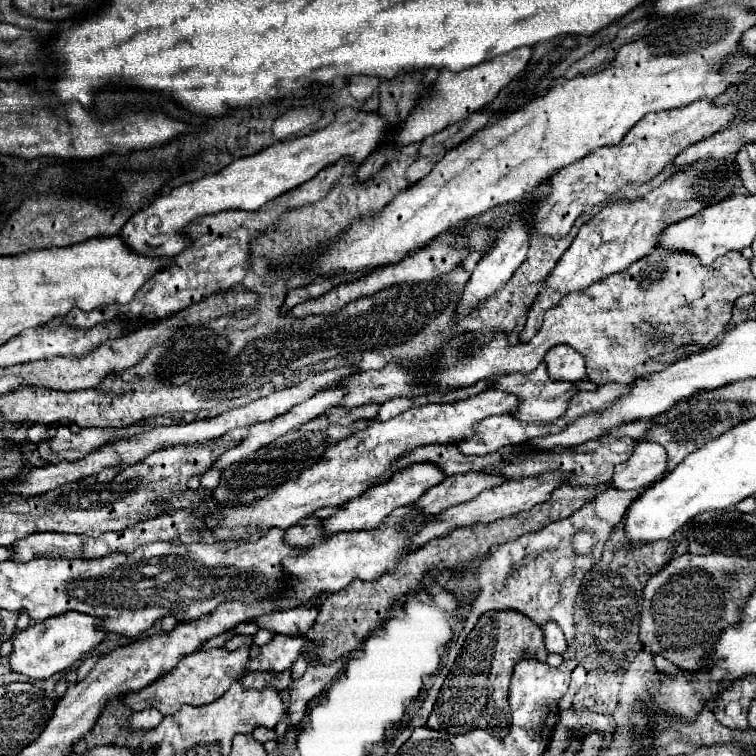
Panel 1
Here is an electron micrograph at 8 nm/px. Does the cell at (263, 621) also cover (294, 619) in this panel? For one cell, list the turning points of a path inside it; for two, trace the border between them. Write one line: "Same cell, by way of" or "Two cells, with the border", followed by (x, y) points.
Same cell, by way of (278, 623)

